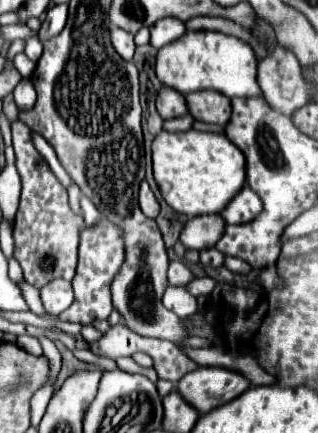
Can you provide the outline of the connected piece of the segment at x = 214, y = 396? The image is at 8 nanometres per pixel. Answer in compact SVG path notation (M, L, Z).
M199 366L177 384L183 398L193 404L193 408L199 408L201 414L231 402L249 386L251 382L243 374L219 366Z

